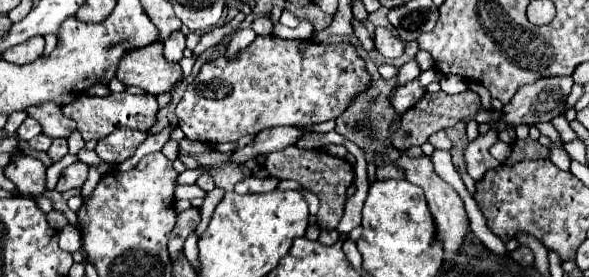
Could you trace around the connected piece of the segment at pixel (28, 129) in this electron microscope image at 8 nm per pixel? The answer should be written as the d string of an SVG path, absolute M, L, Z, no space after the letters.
M27 117L21 125L19 125L19 129L17 129L17 135L21 137L21 139L25 139L25 141L31 141L33 137L37 137L41 133L41 127L39 127L39 123L33 119L33 117Z

